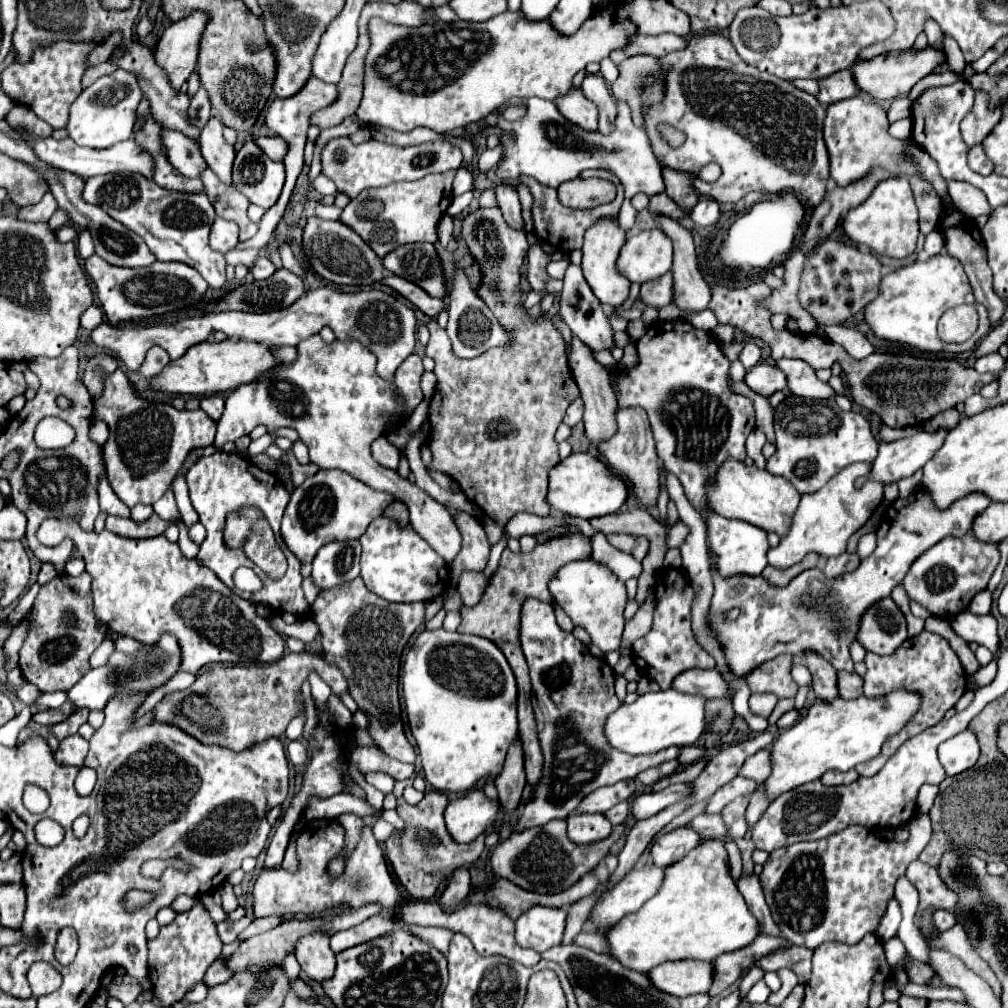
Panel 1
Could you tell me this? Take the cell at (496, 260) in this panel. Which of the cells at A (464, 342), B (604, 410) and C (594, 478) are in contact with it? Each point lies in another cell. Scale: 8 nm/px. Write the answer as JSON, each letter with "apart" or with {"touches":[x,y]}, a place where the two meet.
{"A":{"touches":[482,353]},"B":{"touches":[571,372]},"C":{"touches":[548,485]}}

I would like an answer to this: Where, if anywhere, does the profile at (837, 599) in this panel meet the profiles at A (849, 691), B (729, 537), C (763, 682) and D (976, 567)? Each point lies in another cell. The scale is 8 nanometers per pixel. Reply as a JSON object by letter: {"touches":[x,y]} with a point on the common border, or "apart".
{"A":{"touches":[845,670]},"B":{"touches":[734,574]},"C":{"touches":[767,660]},"D":{"touches":[930,548]}}

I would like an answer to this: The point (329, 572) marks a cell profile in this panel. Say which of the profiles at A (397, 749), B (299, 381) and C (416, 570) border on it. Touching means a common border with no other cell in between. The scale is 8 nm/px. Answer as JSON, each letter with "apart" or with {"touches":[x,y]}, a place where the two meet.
{"A":{"touches":[340,584]},"B":"apart","C":{"touches":[360,556]}}

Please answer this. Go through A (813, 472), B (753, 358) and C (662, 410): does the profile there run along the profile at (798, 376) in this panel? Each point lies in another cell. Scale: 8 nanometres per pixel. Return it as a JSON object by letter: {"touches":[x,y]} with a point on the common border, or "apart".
{"A":{"touches":[810,397]},"B":"apart","C":"apart"}

